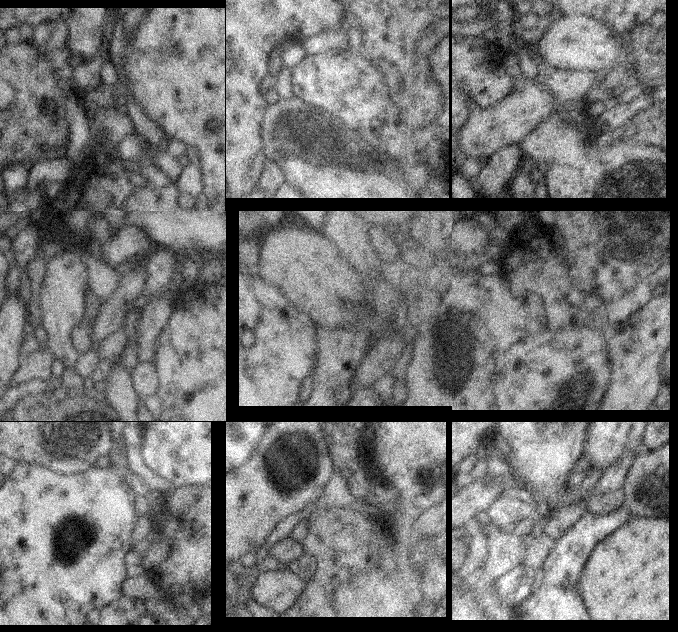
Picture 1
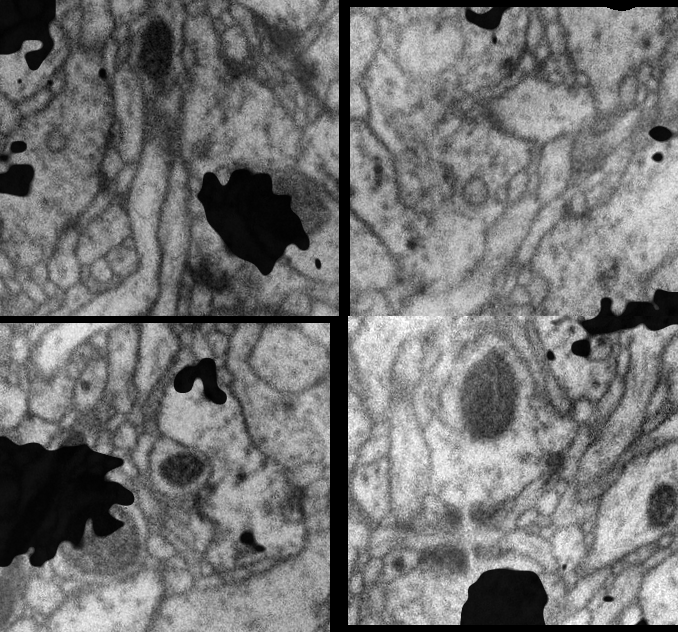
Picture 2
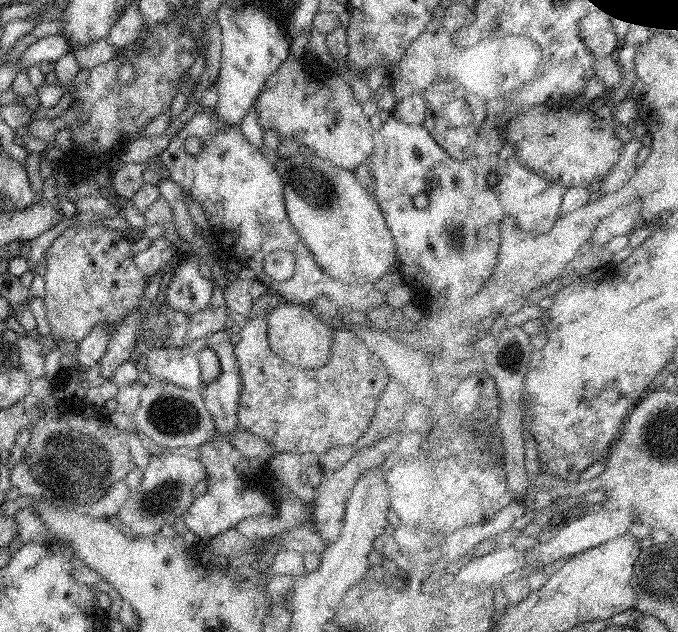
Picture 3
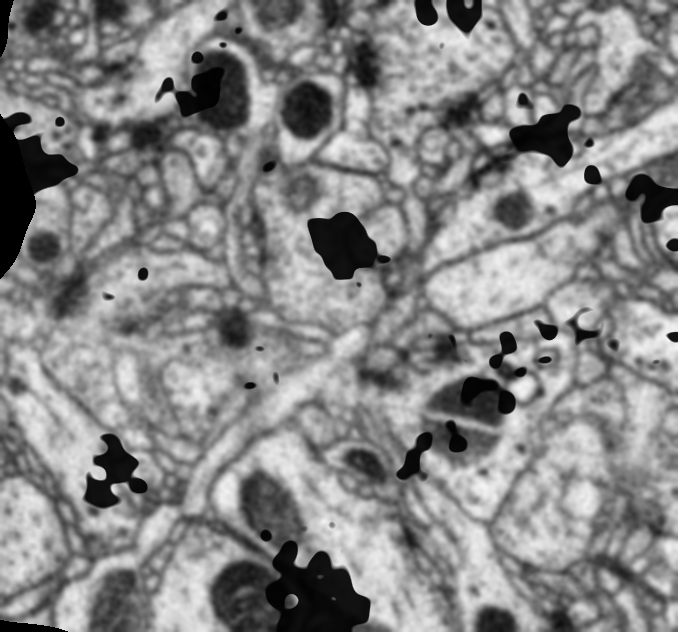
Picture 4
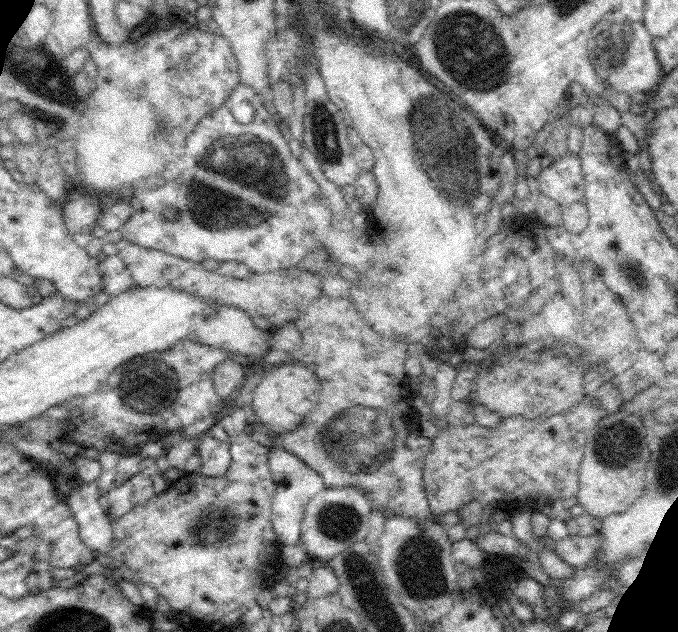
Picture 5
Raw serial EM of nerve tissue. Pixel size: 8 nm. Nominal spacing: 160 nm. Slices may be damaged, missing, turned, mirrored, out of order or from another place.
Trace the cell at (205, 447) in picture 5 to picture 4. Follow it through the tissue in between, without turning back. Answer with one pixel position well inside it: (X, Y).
(431, 144)

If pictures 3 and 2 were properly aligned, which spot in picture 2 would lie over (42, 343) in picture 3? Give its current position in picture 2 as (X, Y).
(31, 432)

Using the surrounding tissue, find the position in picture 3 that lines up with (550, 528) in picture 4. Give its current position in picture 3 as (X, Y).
(569, 144)

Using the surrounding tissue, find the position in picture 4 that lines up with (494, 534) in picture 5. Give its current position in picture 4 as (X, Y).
(148, 129)

